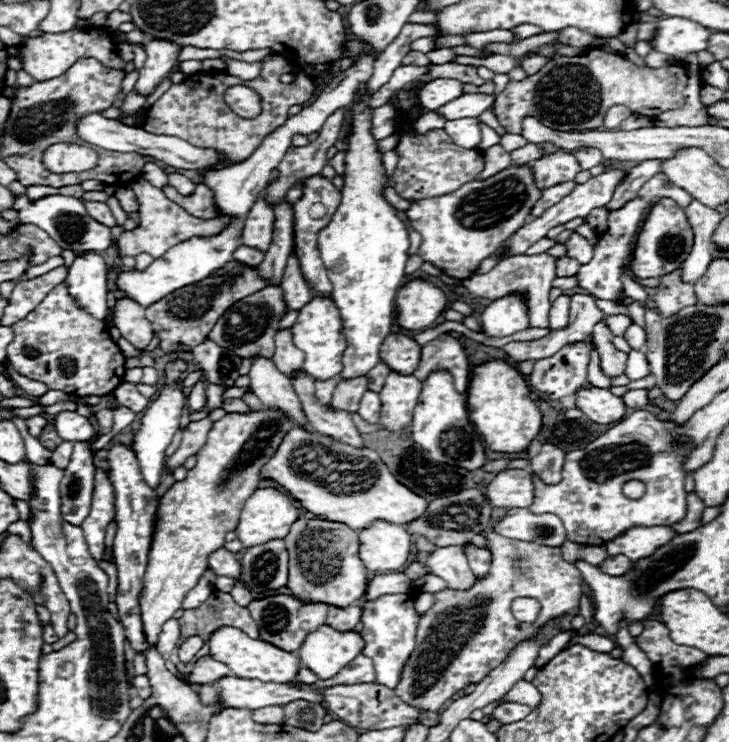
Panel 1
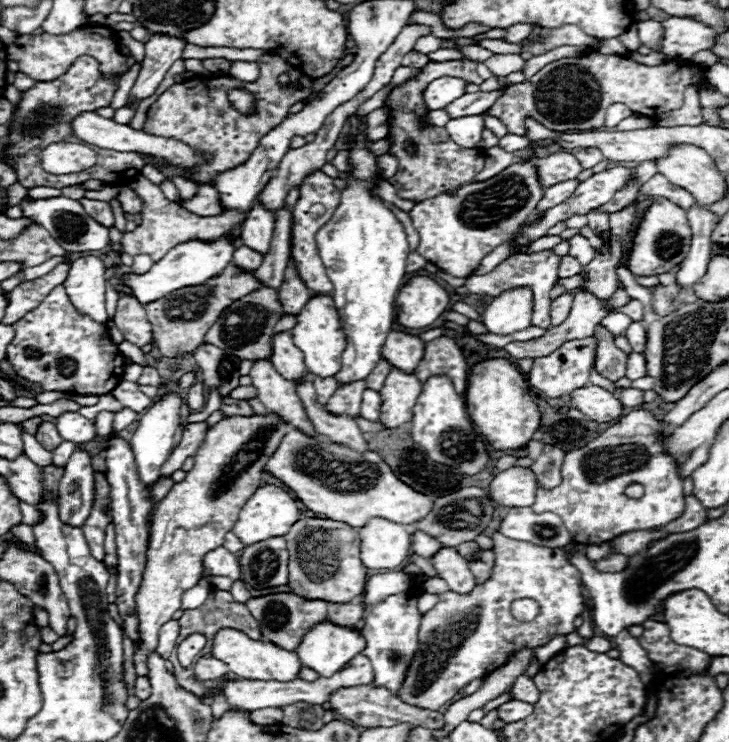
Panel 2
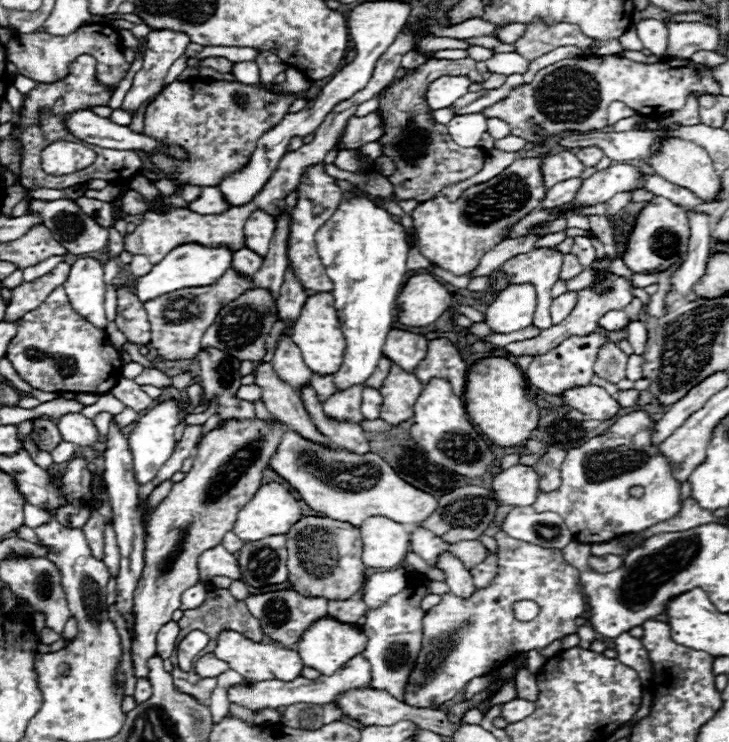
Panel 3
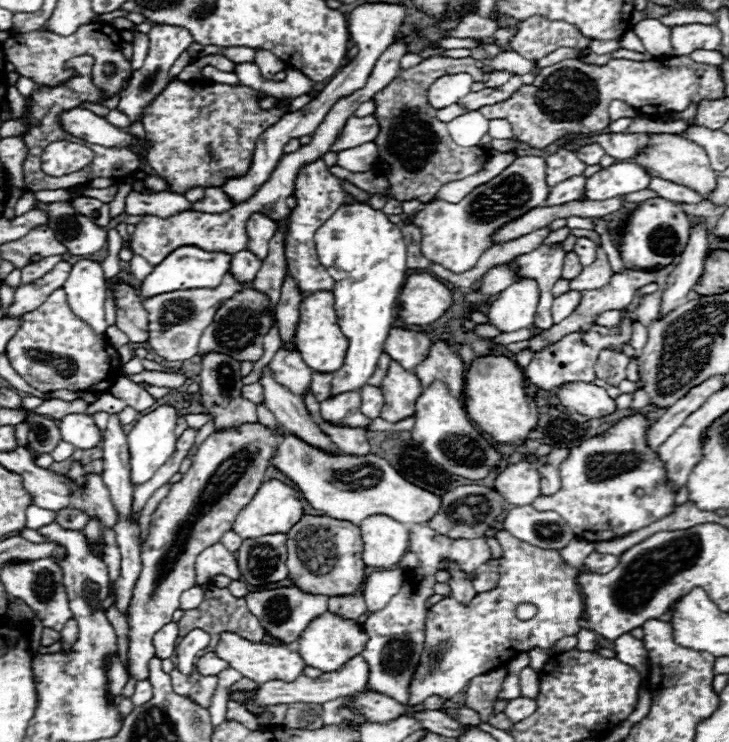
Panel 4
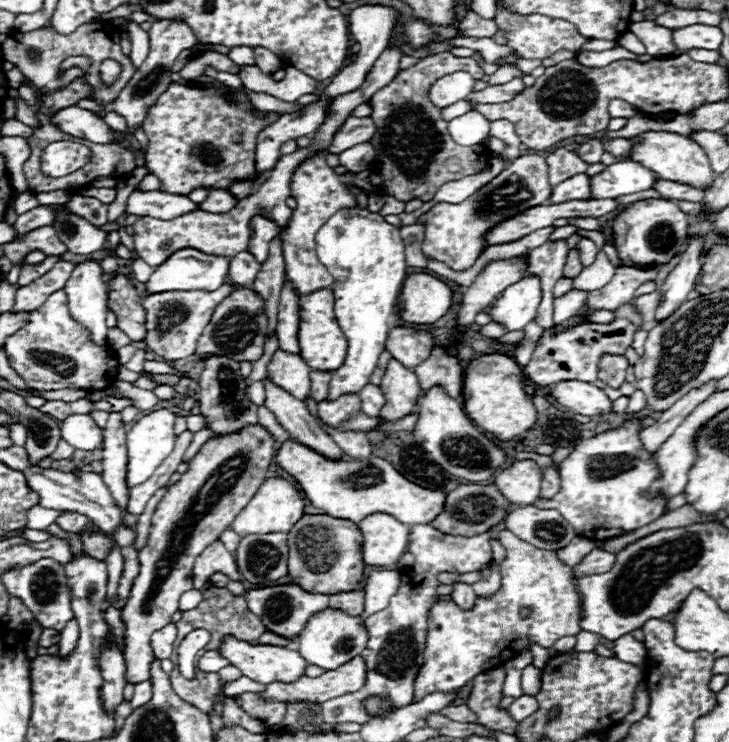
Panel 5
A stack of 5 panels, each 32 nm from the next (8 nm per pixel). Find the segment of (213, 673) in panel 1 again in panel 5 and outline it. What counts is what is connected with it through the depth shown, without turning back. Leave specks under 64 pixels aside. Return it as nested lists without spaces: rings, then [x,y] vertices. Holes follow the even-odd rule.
[[[216,650],[206,652],[206,654],[198,660],[198,668],[200,668],[202,672],[218,672],[218,670],[222,670],[226,664],[228,664],[228,660],[222,658]]]

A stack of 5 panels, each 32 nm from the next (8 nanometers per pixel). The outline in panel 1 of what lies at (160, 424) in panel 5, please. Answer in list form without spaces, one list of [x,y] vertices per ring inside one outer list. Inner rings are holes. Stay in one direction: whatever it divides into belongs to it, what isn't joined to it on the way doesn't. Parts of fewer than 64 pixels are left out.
[[[176,358],[172,360],[168,366],[166,366],[166,376],[164,376],[164,384],[160,388],[160,394],[156,396],[156,400],[152,400],[152,404],[146,408],[146,414],[142,416],[142,424],[140,428],[136,430],[134,434],[134,452],[136,452],[136,460],[138,460],[138,466],[140,466],[140,472],[142,472],[142,478],[146,480],[146,484],[150,488],[158,488],[160,484],[160,470],[162,470],[162,462],[166,460],[166,446],[170,444],[172,436],[176,434],[178,426],[180,426],[180,416],[182,416],[182,410],[186,406],[186,394],[182,392],[184,386],[182,386],[182,376],[188,372],[188,366],[182,358]]]

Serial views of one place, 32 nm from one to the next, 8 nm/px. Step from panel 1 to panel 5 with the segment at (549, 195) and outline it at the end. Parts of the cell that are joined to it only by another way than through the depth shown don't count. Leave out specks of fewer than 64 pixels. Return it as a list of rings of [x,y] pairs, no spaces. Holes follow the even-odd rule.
[[[580,174],[572,176],[572,180],[564,180],[562,184],[554,186],[548,204],[562,204],[570,200],[588,200],[588,198],[590,198],[590,176]]]

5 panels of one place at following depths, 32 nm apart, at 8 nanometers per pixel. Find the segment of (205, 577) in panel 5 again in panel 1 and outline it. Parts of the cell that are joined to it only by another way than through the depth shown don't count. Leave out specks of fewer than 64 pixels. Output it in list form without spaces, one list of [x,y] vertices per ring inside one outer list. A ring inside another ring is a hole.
[[[216,550],[210,560],[208,560],[208,568],[212,568],[218,576],[228,576],[228,578],[238,578],[240,576],[240,562],[236,558],[236,554],[232,554],[230,550]]]

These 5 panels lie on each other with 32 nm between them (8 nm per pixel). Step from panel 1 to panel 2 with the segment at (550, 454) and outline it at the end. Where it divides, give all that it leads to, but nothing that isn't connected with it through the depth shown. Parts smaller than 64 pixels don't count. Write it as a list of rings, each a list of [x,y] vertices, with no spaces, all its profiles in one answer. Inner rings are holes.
[[[544,446],[542,454],[532,462],[532,472],[536,472],[540,484],[544,488],[552,488],[560,484],[560,468],[564,460],[564,450],[556,446]]]

